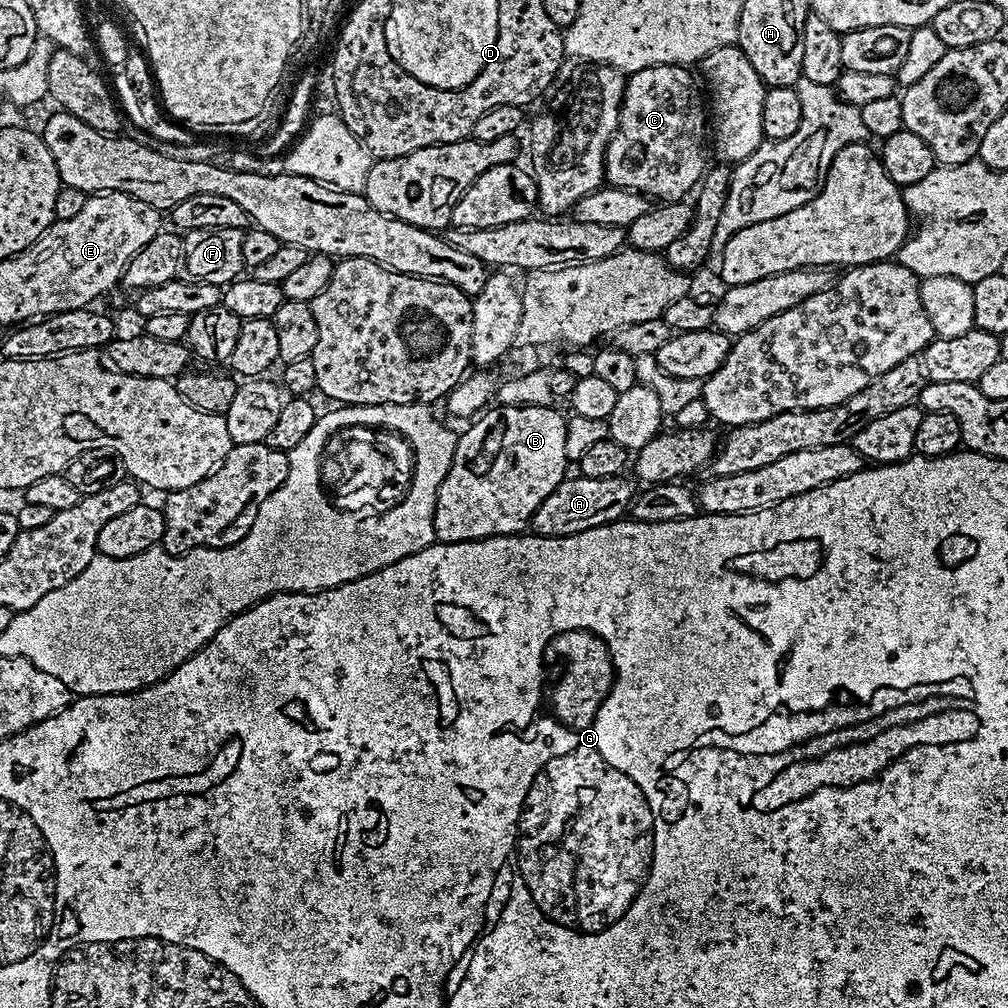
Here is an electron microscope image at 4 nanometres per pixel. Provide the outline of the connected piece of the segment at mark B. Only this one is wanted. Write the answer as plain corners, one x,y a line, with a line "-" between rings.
500,404
471,421
468,432
460,432
452,465
442,478
436,495
434,530
441,544
484,540
487,536
515,536
531,525
534,510
546,502
546,494
566,478
568,468
568,424
558,409
548,404

